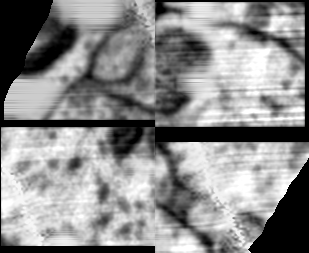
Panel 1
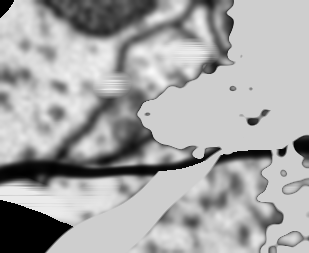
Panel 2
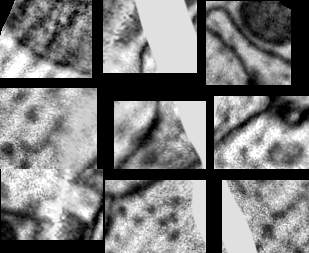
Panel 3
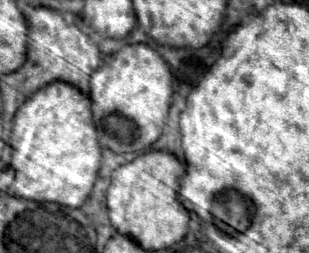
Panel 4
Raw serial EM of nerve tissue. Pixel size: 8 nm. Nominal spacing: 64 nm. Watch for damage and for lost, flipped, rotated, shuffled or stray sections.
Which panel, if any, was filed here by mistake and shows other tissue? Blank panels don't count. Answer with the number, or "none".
4

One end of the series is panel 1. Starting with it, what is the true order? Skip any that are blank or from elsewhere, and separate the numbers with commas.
1, 3, 2

